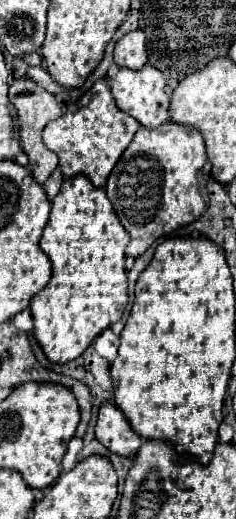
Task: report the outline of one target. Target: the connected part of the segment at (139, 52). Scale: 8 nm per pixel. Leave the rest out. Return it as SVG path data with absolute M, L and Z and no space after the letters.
M130 31L126 33L114 47L114 63L118 67L126 67L126 69L142 69L148 61L146 55L146 37L142 31Z

